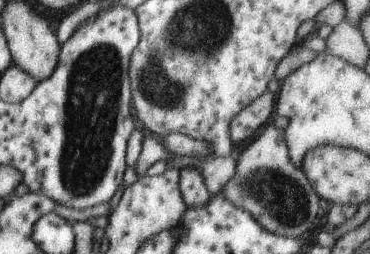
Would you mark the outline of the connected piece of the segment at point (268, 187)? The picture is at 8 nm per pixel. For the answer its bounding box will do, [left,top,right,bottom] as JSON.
[221,123,320,238]

